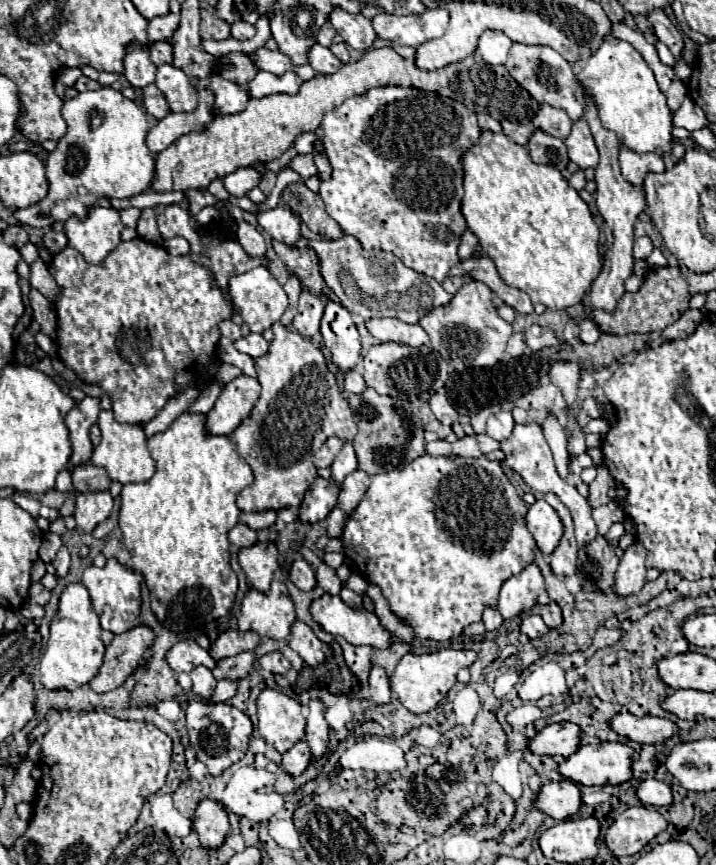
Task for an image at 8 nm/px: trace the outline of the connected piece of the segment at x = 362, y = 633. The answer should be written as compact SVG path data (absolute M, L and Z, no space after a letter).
M324 593L314 605L310 605L312 619L330 635L344 637L352 645L370 645L374 649L386 649L390 645L390 633L382 629L378 617L366 609L352 609L340 597Z

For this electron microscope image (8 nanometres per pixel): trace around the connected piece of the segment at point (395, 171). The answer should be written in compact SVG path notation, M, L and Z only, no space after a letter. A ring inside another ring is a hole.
M388 85L388 87L376 87L376 89L370 89L368 93L364 95L356 95L356 97L350 97L346 99L342 105L334 107L332 111L328 111L322 119L322 145L324 145L324 153L332 165L332 179L330 181L324 181L320 183L320 197L324 199L326 203L326 213L342 227L342 231L346 235L352 235L356 237L364 249L382 249L382 251L392 251L406 267L414 269L416 273L422 273L422 275L428 275L428 277L434 277L436 281L444 281L448 277L448 271L450 267L454 267L458 263L458 245L460 245L460 237L462 233L466 231L466 219L464 215L460 213L460 195L462 195L462 177L464 177L464 169L462 169L462 155L478 143L480 139L480 127L476 123L476 113L470 111L468 107L464 107L462 103L450 99L450 97L442 97L438 93L428 93L428 91L420 91L420 89L414 89L414 87L394 87L394 85ZM432 217L438 217L438 225Z

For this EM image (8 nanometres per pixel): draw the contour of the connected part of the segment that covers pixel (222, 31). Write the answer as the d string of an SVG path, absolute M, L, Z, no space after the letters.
M202 9L202 25L200 25L200 35L202 39L228 39L230 37L230 27L226 21L214 17L214 13Z

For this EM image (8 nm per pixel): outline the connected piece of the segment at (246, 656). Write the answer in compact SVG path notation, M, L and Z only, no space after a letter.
M240 653L236 657L228 657L218 661L216 669L212 671L214 677L220 679L228 679L228 681L240 681L244 677L250 675L254 665L254 655L252 653Z

